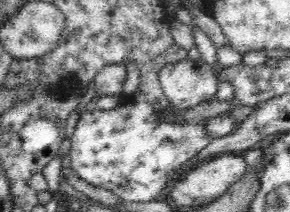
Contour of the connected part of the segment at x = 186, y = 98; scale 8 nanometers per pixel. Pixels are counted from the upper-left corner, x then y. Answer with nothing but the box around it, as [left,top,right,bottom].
[160,58,220,113]

